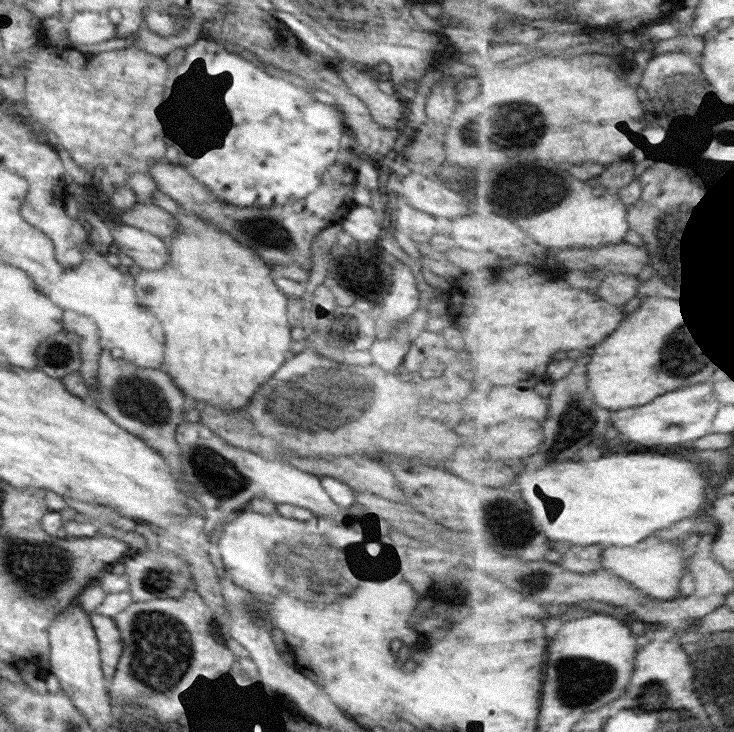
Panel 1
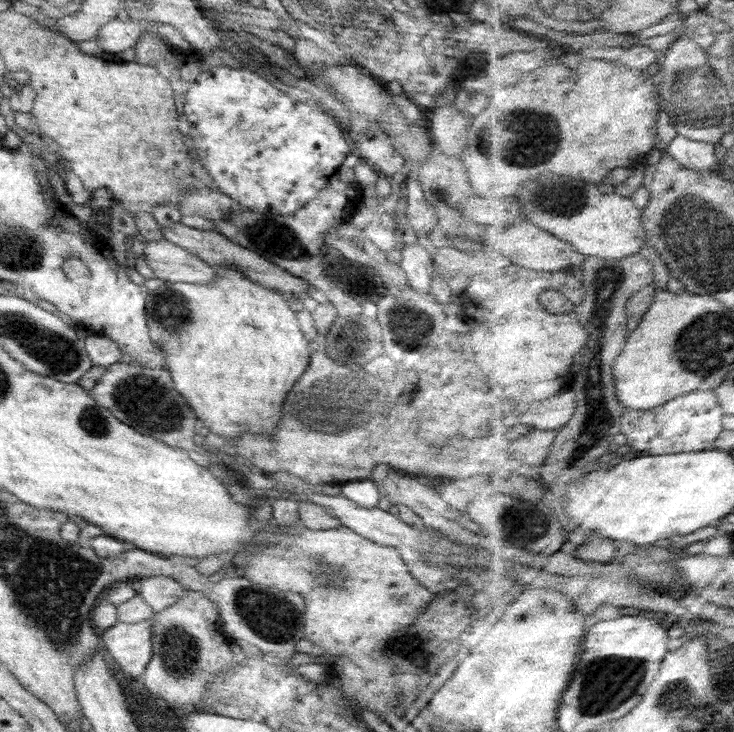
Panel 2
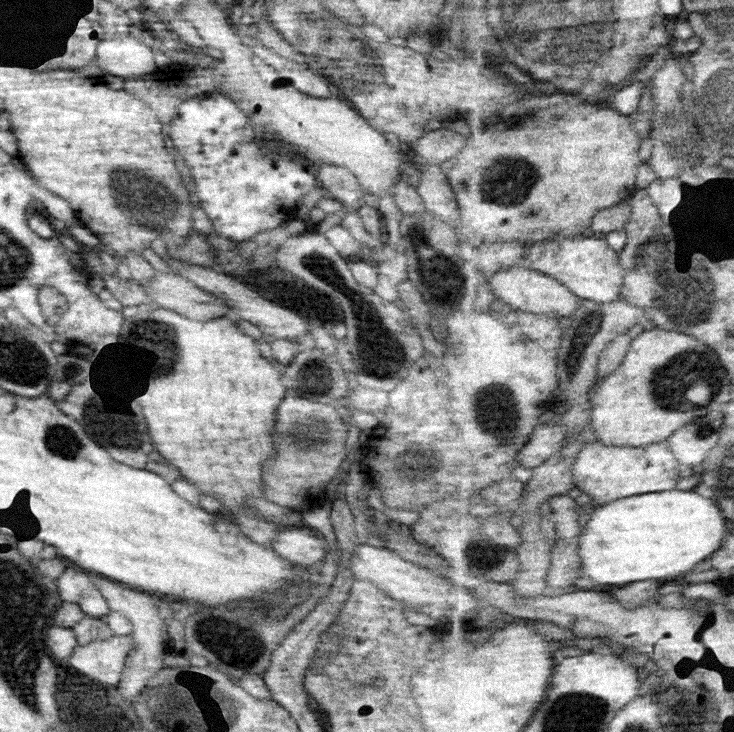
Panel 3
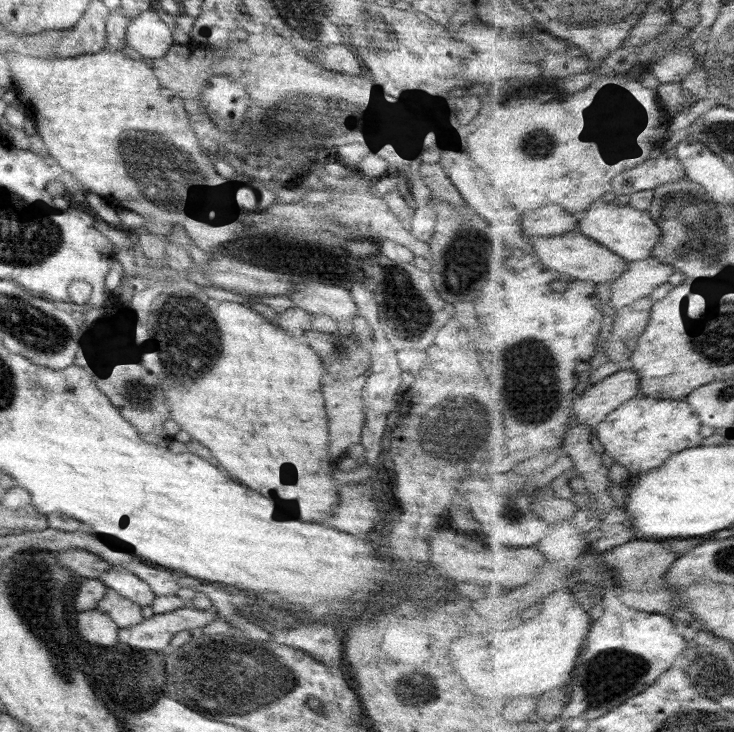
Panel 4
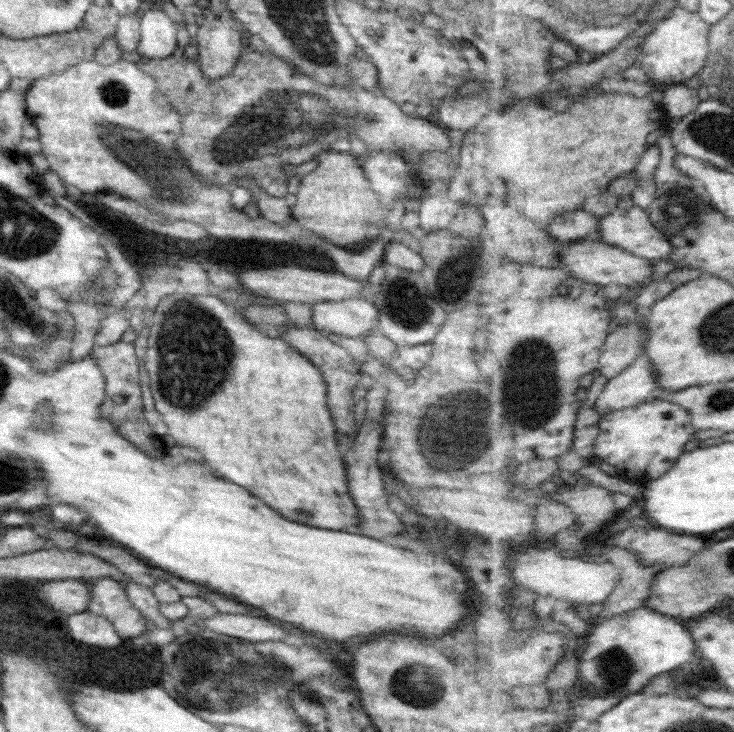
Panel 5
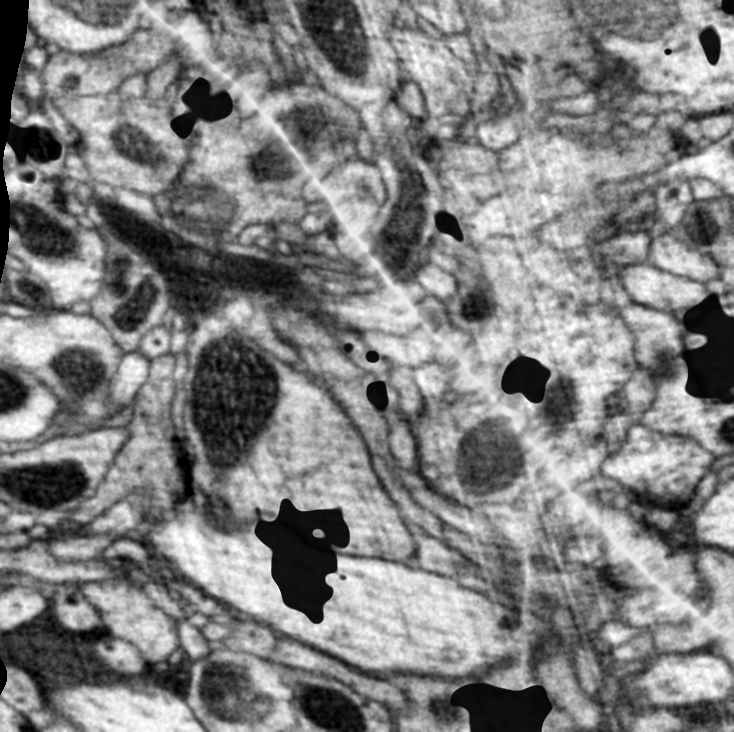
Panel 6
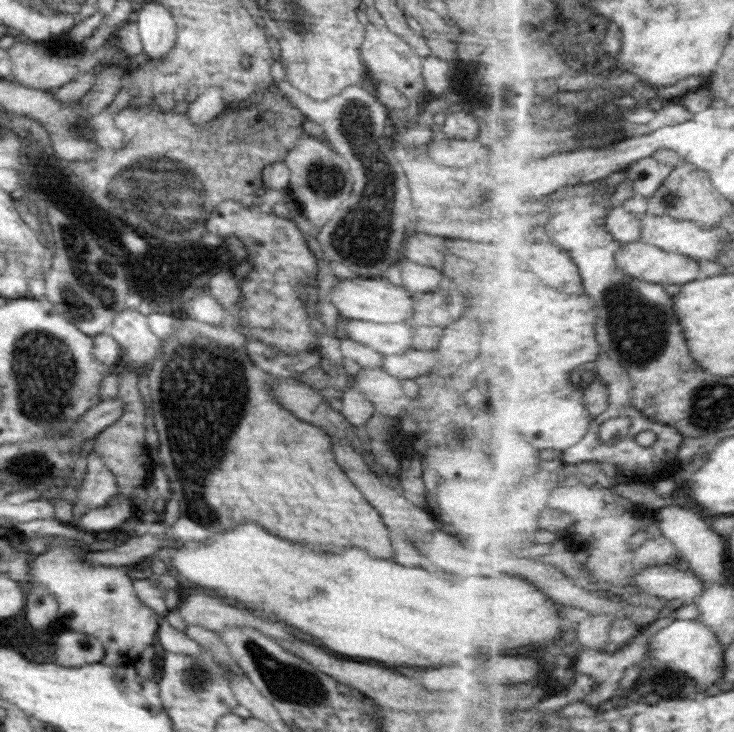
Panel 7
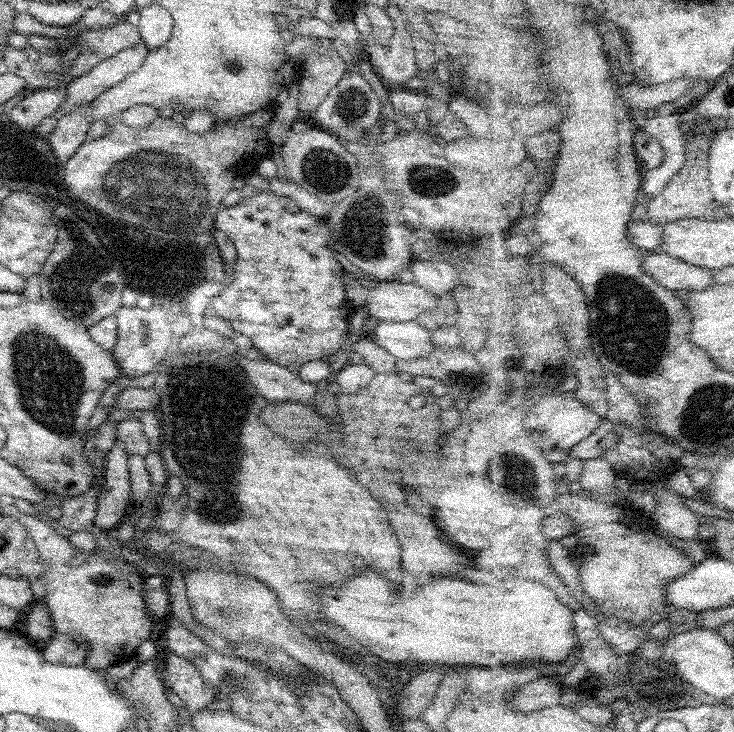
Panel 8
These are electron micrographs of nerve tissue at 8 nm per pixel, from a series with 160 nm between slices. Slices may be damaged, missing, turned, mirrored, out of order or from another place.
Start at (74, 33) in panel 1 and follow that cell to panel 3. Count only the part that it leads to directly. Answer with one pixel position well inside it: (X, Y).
(127, 58)

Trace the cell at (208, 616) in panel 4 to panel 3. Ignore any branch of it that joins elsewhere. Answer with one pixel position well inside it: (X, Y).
(101, 660)

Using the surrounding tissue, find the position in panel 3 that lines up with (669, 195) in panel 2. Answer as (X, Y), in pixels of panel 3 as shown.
(646, 238)

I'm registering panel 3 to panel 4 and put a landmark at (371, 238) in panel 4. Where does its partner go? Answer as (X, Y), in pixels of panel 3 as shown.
(346, 270)

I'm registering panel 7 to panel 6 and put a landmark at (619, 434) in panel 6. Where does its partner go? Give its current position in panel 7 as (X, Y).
(594, 409)

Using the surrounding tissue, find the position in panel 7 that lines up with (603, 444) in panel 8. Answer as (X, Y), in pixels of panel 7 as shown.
(603, 439)

